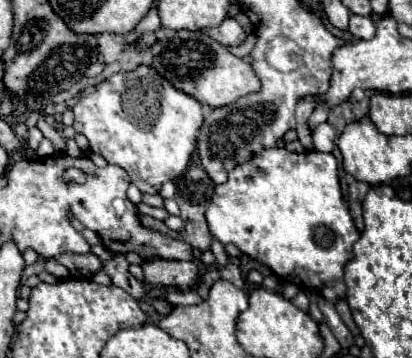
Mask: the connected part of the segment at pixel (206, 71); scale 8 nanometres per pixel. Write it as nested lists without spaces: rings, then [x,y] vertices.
[[[178,30],[174,36],[166,38],[166,42],[156,42],[150,46],[152,62],[150,66],[176,90],[182,90],[184,94],[196,98],[202,106],[208,108],[222,108],[232,106],[242,96],[248,96],[252,92],[260,90],[260,80],[254,74],[252,66],[240,60],[238,56],[230,54],[228,48],[224,48],[220,42],[212,40],[204,32],[188,32]]]

